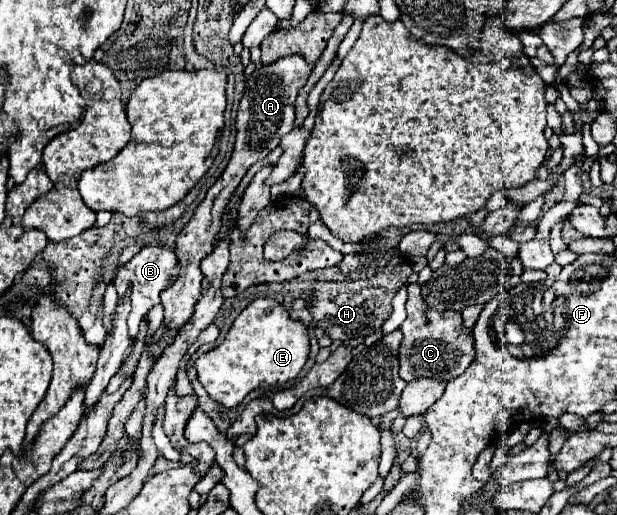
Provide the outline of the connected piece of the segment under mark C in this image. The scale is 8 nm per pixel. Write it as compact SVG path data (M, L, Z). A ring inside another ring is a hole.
M409 283L409 299L407 299L407 319L401 325L403 341L399 349L399 375L405 381L413 381L415 377L459 377L467 365L473 361L473 345L471 331L463 327L461 313L451 311L435 311L427 309L421 299L421 285Z

